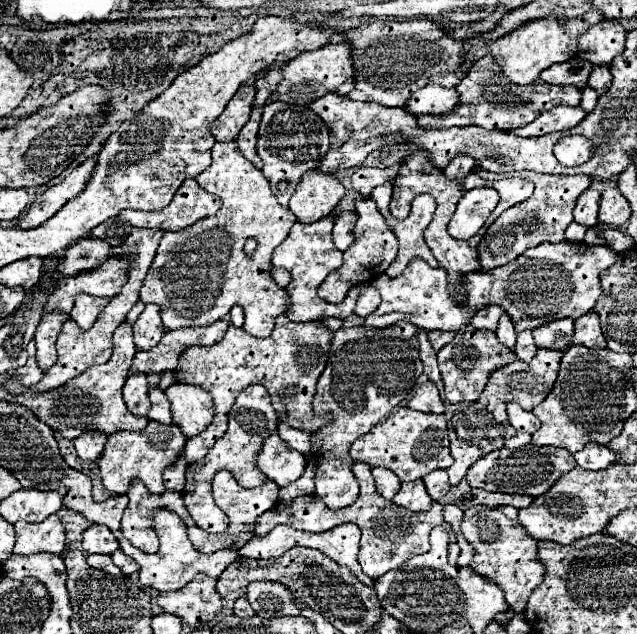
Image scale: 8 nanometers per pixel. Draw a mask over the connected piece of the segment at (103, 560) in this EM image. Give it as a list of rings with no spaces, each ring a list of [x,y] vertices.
[[[88,555],[88,565],[92,565],[94,569],[100,569],[100,571],[106,571],[106,573],[112,573],[112,575],[120,575],[120,569],[112,563],[110,555]]]

